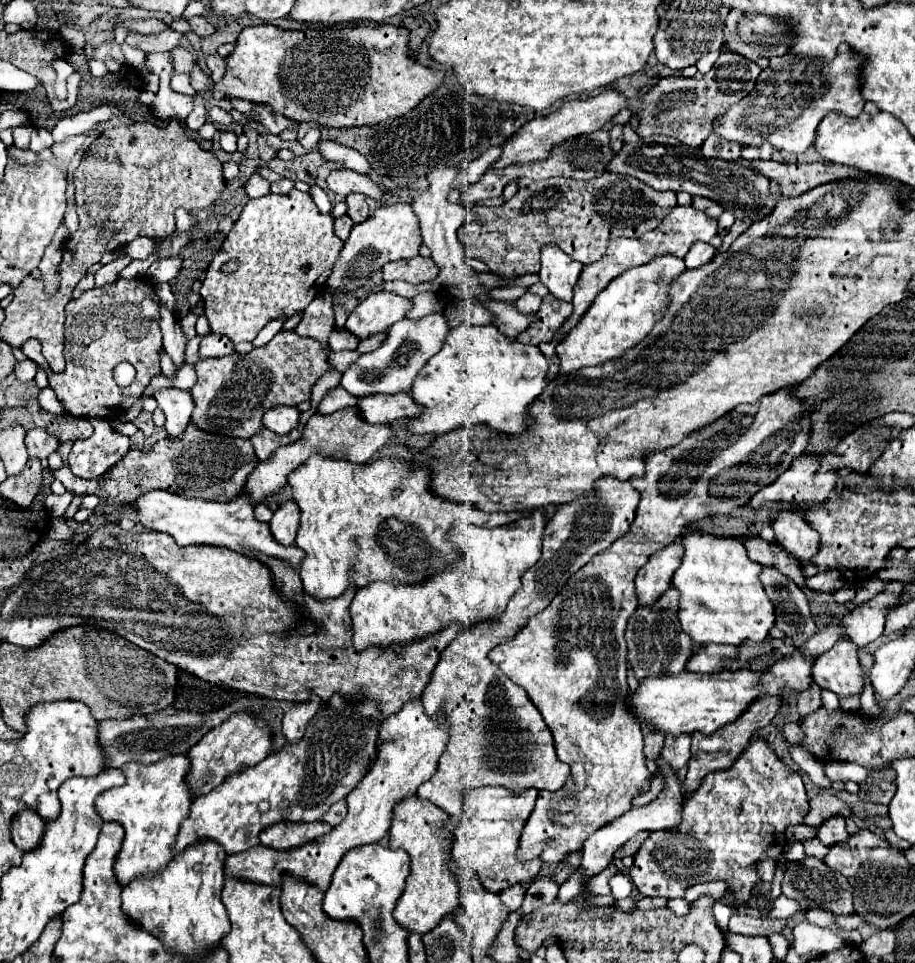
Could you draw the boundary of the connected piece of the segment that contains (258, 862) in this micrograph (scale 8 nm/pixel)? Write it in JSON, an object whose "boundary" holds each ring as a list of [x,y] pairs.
{"boundary":[[[416,697],[408,701],[396,715],[390,715],[382,723],[380,741],[382,747],[378,749],[378,757],[370,773],[364,777],[364,783],[360,783],[360,787],[346,797],[348,815],[340,825],[336,825],[328,835],[322,835],[294,849],[278,851],[266,845],[256,845],[244,853],[228,855],[224,871],[238,879],[248,879],[254,883],[276,885],[276,887],[282,885],[282,873],[290,873],[304,877],[310,883],[318,883],[322,891],[326,891],[332,873],[336,871],[346,851],[366,843],[378,843],[384,837],[384,833],[390,829],[396,803],[416,795],[418,787],[428,779],[432,779],[432,775],[438,769],[438,759],[450,741],[450,723],[444,719],[442,713],[436,719],[426,715],[422,697]]]}

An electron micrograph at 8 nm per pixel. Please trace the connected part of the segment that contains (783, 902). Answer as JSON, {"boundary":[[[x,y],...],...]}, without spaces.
{"boundary":[[[780,895],[774,903],[772,903],[772,915],[778,919],[786,919],[788,915],[796,913],[796,911],[806,911],[804,907],[800,907],[796,901],[788,899],[786,895]]]}

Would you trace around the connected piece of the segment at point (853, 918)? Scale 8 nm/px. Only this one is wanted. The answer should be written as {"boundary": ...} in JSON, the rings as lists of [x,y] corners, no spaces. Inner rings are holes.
{"boundary":[[[850,915],[850,917],[836,917],[838,925],[842,925],[844,929],[860,929],[862,923],[866,923],[864,915]]]}

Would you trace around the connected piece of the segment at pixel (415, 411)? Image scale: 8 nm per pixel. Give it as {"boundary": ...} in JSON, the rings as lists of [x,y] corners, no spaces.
{"boundary":[[[410,393],[368,395],[358,399],[362,417],[368,423],[392,423],[398,417],[416,417],[424,407],[412,399]]]}

